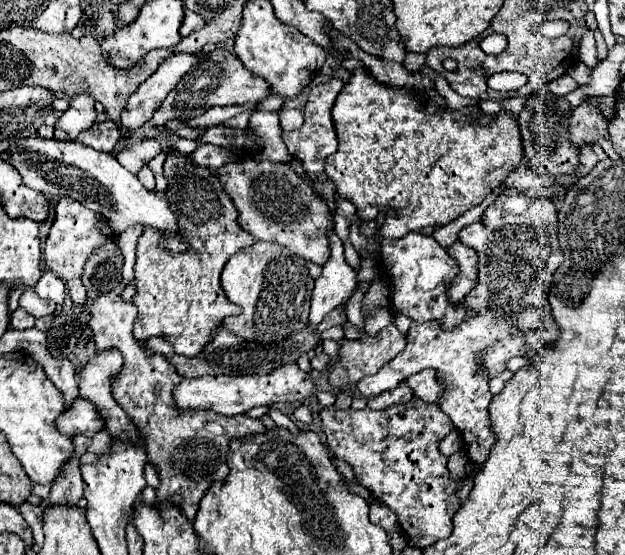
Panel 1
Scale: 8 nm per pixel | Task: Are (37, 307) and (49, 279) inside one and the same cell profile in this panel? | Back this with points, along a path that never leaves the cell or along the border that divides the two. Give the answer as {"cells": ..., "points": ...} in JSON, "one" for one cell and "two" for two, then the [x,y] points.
{"cells":"two","points":[[33,287],[33,289],[36,291],[36,294],[40,298],[52,301],[53,303],[56,303],[59,307]]}

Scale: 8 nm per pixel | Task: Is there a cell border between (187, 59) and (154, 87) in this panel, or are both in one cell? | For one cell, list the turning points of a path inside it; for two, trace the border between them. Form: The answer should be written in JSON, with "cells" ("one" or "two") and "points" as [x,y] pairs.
{"cells":"one","points":[[154,86]]}

